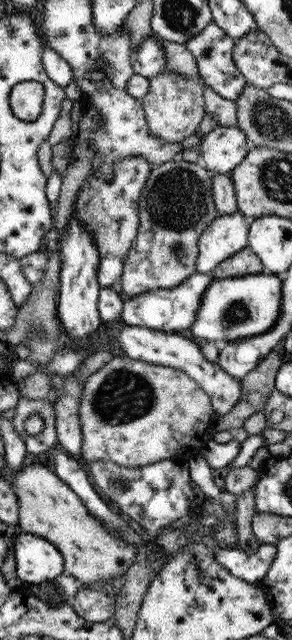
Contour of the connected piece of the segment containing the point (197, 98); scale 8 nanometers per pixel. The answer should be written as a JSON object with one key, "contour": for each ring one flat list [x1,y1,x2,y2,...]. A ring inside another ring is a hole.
{"contour":[[166,70,160,76,152,77,150,90,142,99,148,132,164,144,176,144,192,136,206,116,204,108,203,90,207,88,198,74,185,76,175,70]]}

